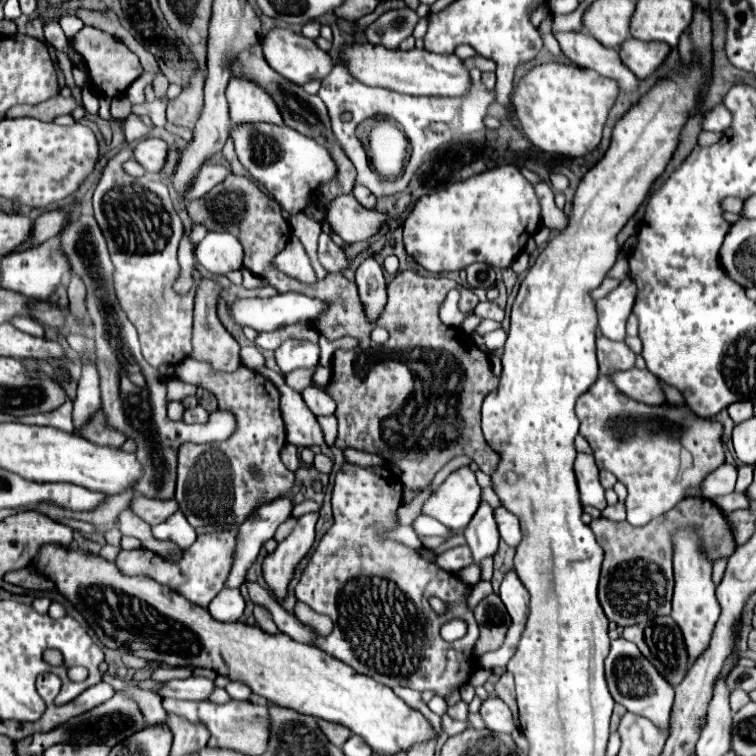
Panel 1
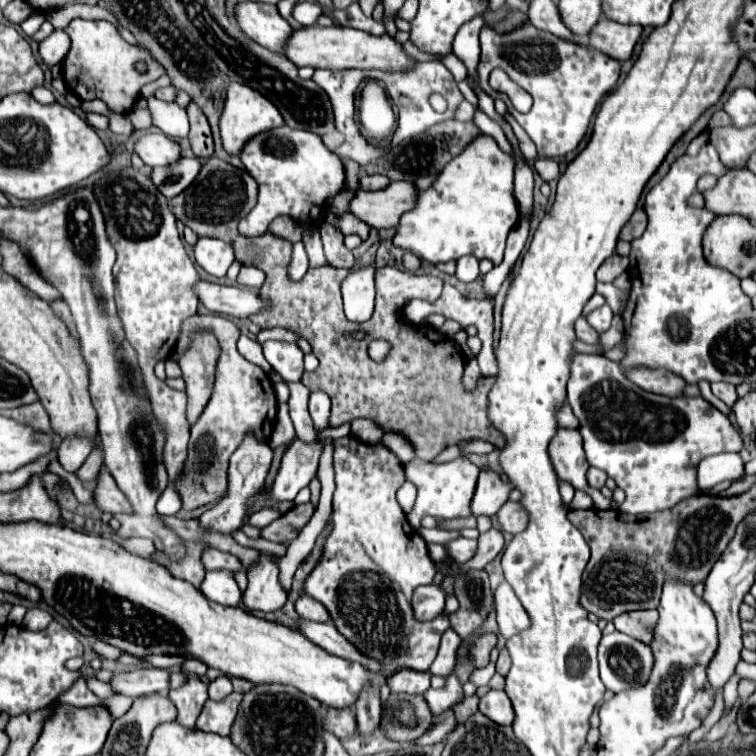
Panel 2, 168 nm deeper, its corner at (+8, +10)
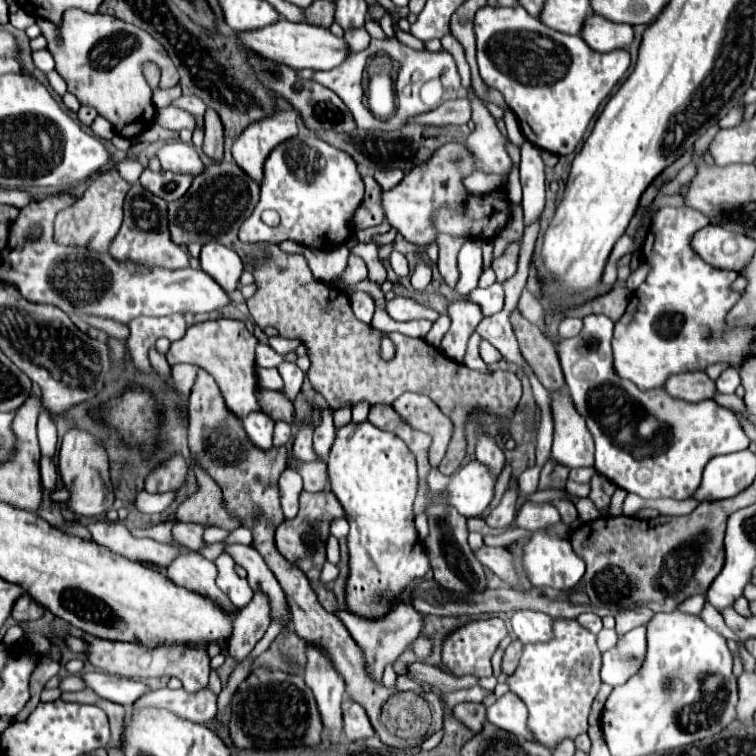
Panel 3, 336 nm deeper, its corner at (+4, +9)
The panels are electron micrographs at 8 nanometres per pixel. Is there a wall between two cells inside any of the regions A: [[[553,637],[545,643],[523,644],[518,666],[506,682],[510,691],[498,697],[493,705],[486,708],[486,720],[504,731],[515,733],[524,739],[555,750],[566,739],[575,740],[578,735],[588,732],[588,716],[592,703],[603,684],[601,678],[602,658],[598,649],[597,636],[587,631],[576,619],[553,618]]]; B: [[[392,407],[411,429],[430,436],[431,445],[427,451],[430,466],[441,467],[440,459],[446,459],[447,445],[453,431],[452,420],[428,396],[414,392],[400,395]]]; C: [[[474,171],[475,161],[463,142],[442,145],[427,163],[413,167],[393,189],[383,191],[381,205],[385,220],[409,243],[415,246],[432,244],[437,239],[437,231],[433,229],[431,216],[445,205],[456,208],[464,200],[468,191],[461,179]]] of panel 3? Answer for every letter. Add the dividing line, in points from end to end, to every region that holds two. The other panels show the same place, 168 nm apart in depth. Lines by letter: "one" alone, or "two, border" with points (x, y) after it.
A: two, border (510, 691), (521, 700), (527, 709), (527, 729), (535, 740)
B: one
C: one

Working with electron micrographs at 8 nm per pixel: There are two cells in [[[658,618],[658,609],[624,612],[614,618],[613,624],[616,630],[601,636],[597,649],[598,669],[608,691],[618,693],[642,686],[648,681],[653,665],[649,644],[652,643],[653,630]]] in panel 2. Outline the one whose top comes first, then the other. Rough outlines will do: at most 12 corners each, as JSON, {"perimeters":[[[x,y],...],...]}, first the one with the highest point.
{"perimeters":[[[658,609],[638,610],[616,616],[617,632],[649,645]],[[616,630],[601,636],[600,678],[613,693],[644,685],[648,644]]]}

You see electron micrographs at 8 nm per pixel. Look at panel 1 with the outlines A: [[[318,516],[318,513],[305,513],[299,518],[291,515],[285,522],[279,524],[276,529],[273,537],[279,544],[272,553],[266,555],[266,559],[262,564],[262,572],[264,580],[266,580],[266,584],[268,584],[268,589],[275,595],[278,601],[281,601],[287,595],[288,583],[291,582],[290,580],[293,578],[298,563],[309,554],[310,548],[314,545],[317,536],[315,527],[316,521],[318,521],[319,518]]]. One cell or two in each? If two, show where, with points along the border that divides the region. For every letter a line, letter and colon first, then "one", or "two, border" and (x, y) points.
A: two, border (297, 518), (292, 529), (279, 543)

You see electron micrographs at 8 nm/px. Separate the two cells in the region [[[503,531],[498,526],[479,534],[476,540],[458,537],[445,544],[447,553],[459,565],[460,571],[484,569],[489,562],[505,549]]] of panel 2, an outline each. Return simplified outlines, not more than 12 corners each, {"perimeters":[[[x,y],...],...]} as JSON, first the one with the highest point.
{"perimeters":[[[503,531],[479,534],[476,554],[459,570],[484,569],[505,549]],[[458,537],[445,544],[457,565],[471,560],[478,549],[476,539]]]}

